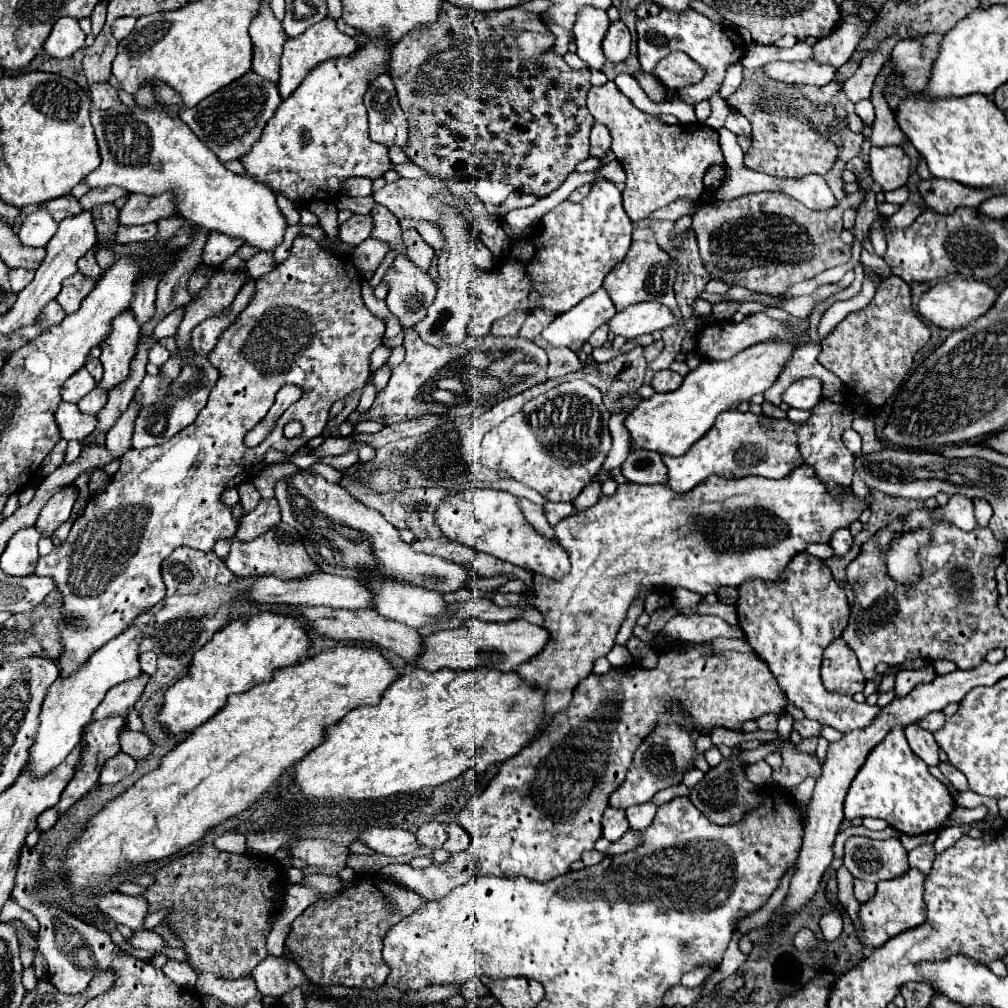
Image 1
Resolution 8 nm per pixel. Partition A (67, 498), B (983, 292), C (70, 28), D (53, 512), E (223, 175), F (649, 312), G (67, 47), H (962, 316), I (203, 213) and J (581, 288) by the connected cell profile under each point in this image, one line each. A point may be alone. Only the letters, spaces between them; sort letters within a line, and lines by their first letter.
A D
B H
C G
E I
F
J

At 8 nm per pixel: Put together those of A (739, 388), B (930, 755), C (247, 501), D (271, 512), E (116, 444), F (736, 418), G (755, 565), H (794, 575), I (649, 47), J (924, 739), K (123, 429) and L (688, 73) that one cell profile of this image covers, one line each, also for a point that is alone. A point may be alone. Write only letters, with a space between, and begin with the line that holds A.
A
B J
C
D
E K
F
G
H
I
L

